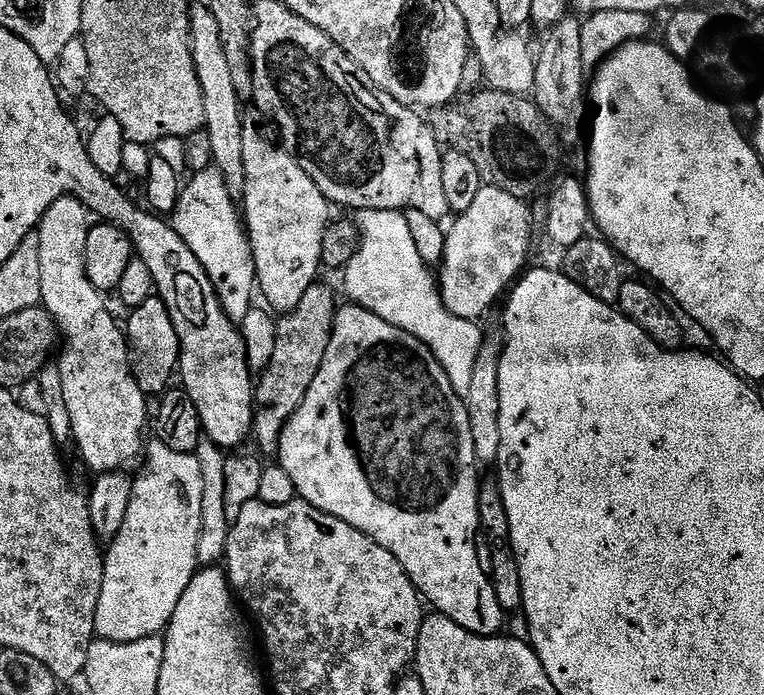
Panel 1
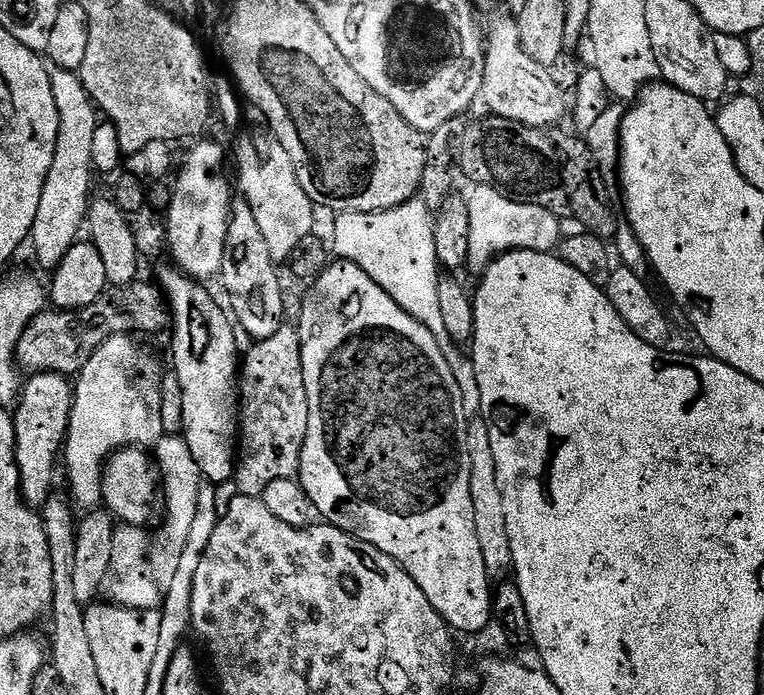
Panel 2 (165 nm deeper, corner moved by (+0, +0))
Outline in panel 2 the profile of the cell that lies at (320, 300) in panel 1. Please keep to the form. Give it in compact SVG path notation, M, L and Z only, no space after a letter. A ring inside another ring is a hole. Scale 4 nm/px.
M285 326L278 334L253 343L250 351L243 353L242 367L238 373L240 397L240 427L238 429L238 455L234 481L241 496L263 497L270 482L278 478L297 479L300 474L302 446L306 442L306 430L310 426L310 402L306 394L306 382L302 370L302 342L296 326Z

